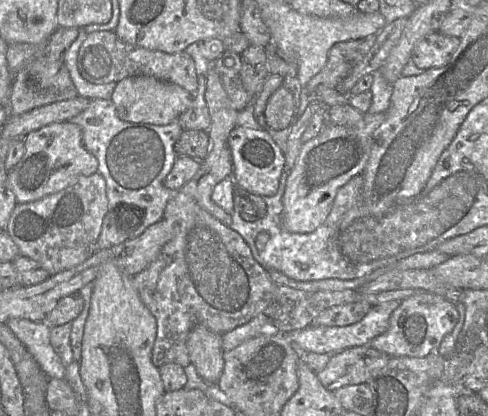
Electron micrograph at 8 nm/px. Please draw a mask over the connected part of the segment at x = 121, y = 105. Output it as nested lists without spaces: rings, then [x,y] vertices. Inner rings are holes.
[[[143,75],[119,81],[111,98],[118,117],[123,121],[154,125],[167,125],[178,119],[179,115],[191,106],[192,100],[192,95],[181,86]]]

